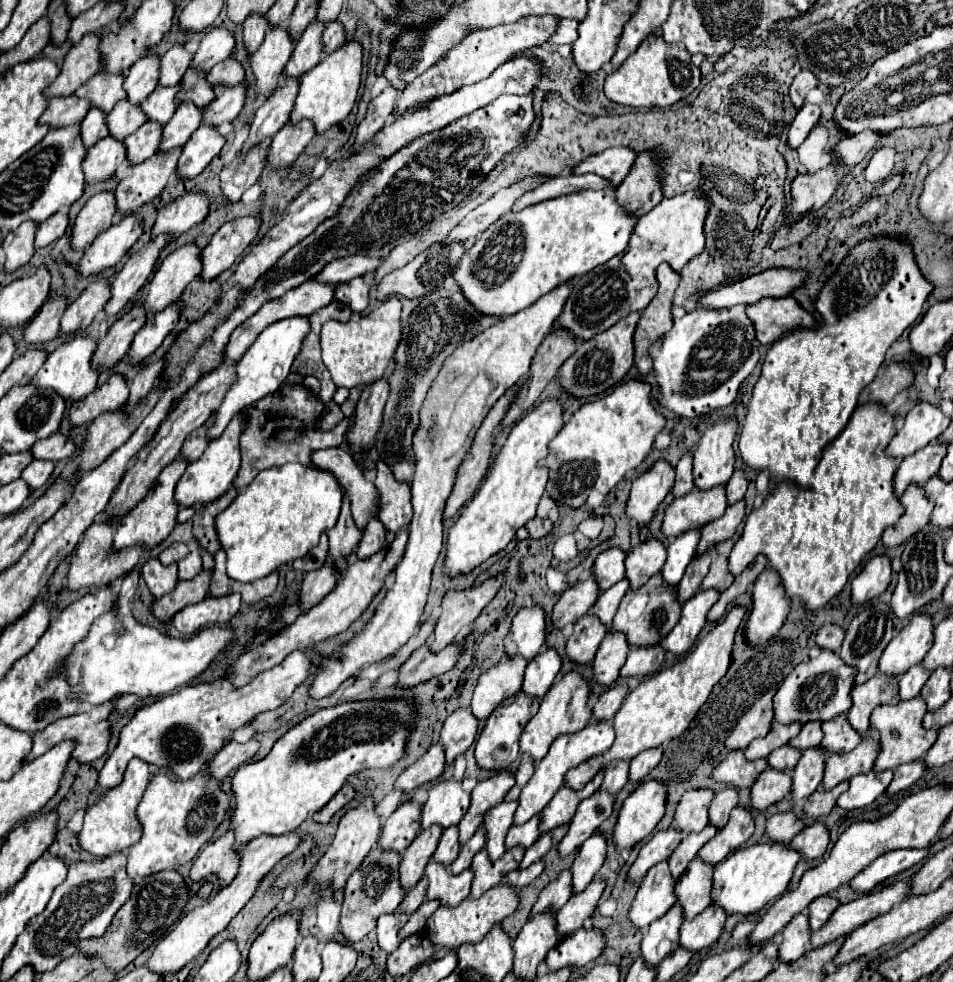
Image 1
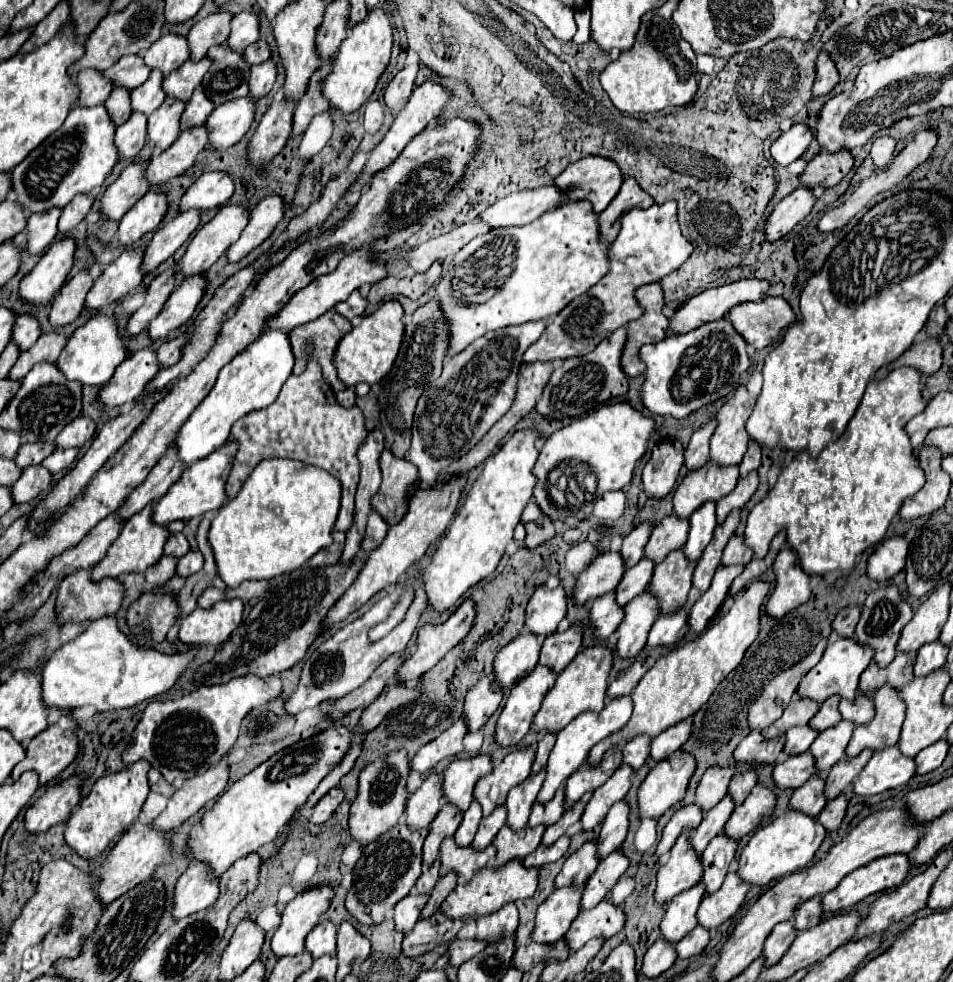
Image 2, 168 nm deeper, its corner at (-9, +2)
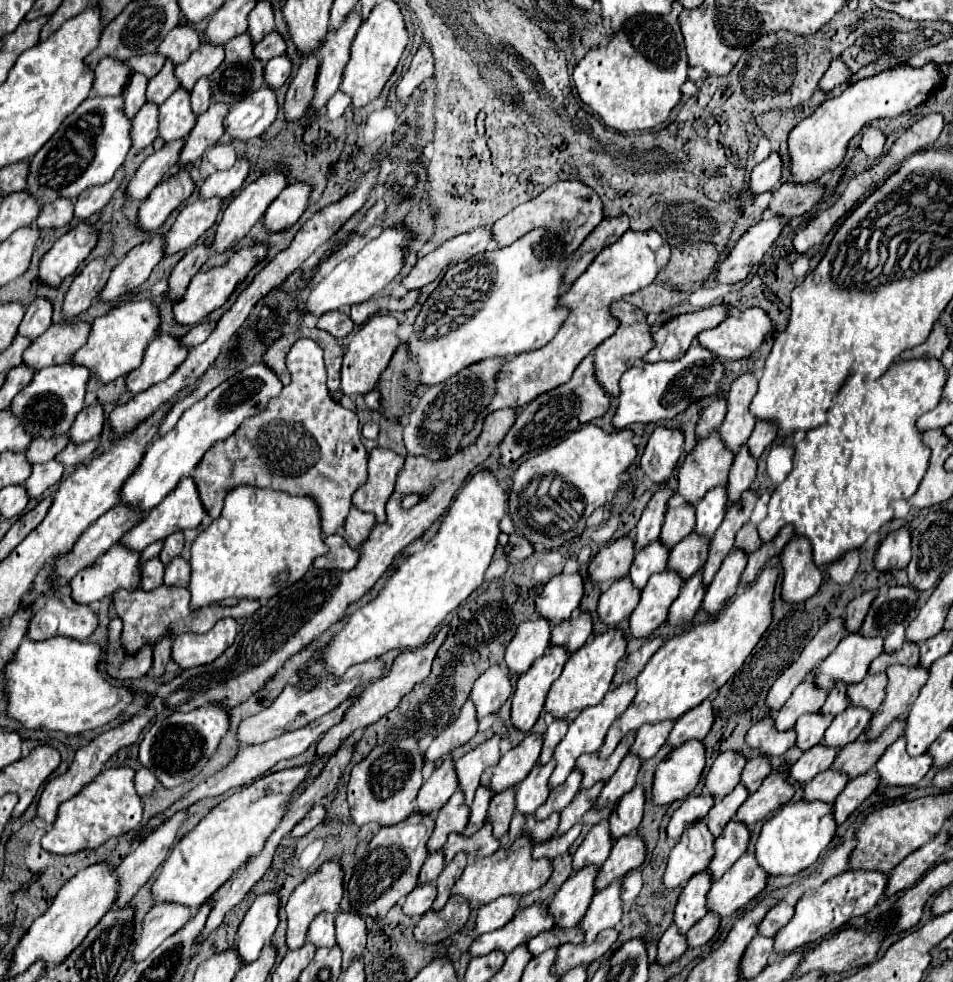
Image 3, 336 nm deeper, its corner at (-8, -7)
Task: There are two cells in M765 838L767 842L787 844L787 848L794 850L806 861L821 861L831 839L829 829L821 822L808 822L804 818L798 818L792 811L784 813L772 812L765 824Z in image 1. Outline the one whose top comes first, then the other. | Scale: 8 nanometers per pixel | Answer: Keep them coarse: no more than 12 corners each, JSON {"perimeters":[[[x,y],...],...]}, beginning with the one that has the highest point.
{"perimeters":[[[774,811],[764,827],[766,841],[787,844],[806,819]],[[808,822],[787,843],[806,861],[821,861],[831,837],[821,822]]]}

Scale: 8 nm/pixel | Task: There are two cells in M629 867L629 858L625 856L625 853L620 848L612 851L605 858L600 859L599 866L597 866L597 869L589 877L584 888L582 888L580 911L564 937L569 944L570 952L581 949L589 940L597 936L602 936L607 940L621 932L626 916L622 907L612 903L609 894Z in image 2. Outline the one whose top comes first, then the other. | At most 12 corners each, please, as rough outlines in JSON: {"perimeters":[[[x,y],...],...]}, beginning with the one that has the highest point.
{"perimeters":[[[620,848],[600,859],[581,908],[600,903],[629,867]],[[608,895],[580,908],[564,939],[570,952],[597,936],[617,935],[625,920]]]}

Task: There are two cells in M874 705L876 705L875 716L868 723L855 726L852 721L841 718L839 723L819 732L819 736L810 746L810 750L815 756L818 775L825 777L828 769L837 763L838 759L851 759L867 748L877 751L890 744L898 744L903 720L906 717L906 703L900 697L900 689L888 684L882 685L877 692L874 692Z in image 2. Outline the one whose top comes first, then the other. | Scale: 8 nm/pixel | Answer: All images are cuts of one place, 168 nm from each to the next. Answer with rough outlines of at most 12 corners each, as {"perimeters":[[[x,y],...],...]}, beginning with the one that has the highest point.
{"perimeters":[[[888,684],[875,716],[855,726],[845,756],[898,744],[906,703]],[[839,723],[819,732],[810,746],[818,775],[825,777],[846,747],[855,723]]]}

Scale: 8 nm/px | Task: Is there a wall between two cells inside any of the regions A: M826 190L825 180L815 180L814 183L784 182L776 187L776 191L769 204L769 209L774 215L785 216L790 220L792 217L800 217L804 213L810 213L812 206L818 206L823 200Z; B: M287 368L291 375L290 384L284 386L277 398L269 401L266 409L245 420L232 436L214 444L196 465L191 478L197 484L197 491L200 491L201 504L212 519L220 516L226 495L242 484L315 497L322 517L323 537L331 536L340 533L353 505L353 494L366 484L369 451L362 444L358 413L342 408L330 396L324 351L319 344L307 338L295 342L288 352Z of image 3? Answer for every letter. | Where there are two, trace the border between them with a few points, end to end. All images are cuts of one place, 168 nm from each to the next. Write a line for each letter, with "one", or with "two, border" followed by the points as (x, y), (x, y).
A: one
B: one

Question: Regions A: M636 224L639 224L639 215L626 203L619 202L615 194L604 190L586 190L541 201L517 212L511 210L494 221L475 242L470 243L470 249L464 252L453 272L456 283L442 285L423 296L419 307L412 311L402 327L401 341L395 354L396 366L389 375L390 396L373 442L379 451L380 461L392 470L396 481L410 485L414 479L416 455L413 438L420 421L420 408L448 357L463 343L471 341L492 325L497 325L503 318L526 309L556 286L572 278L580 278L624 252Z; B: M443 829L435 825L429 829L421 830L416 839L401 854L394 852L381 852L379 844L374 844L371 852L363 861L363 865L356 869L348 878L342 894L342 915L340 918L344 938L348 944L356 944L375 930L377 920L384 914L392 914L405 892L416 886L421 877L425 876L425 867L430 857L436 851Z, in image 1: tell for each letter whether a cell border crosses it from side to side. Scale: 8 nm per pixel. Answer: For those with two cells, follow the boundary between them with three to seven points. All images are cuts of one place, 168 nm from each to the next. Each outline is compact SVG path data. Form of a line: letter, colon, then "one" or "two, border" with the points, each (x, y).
A: two, border (457, 281), (463, 294), (481, 312), (499, 315), (502, 318)
B: two, border (400, 854), (398, 884), (404, 892)

